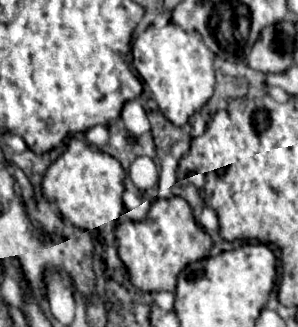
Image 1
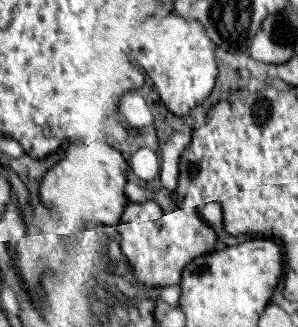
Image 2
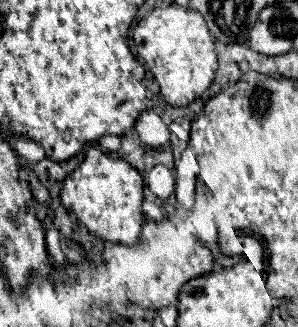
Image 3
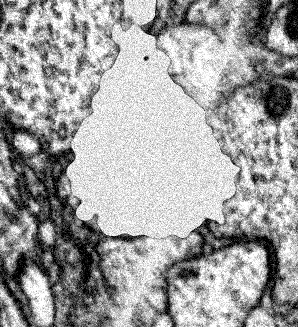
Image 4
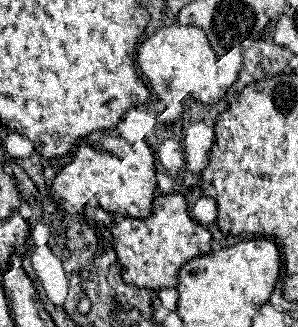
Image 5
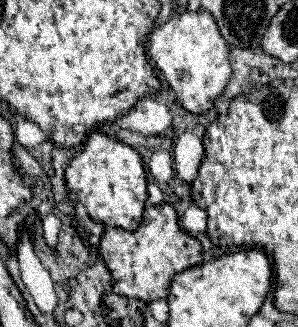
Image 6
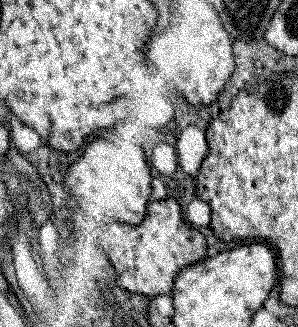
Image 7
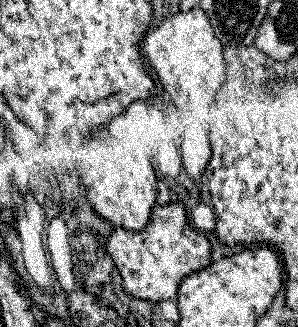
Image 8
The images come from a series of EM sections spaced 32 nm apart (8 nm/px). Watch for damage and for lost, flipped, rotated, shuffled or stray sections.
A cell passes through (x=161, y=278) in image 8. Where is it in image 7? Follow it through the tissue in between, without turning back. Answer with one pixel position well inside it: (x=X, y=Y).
(x=148, y=257)

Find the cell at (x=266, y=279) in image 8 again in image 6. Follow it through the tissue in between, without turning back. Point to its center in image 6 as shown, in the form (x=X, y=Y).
(x=210, y=306)

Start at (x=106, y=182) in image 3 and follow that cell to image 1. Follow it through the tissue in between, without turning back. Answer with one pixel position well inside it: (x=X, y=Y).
(x=87, y=185)

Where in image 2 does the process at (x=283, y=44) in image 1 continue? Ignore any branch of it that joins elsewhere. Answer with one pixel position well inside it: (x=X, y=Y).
(x=277, y=40)

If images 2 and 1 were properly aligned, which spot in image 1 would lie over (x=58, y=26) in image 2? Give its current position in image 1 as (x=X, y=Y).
(x=62, y=20)

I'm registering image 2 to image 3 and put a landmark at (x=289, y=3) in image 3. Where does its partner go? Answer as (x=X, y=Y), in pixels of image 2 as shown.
(x=290, y=11)

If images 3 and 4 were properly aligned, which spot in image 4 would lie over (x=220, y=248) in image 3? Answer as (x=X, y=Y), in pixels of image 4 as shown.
(x=209, y=230)

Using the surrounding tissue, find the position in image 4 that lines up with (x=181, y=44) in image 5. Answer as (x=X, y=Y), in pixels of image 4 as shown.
(x=189, y=42)

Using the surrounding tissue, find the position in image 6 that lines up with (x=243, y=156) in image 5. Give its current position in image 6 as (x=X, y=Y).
(x=232, y=167)

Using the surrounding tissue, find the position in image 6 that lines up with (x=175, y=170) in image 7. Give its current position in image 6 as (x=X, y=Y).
(x=172, y=176)

